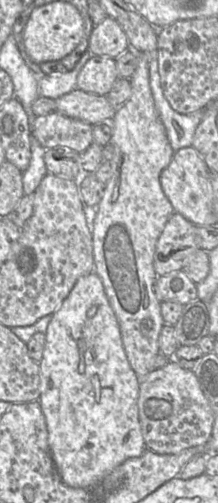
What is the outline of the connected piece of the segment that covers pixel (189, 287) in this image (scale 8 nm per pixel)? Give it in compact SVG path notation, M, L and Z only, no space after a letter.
M183 270L158 276L154 291L161 303L172 301L185 305L197 299L198 295L196 283L189 279Z

